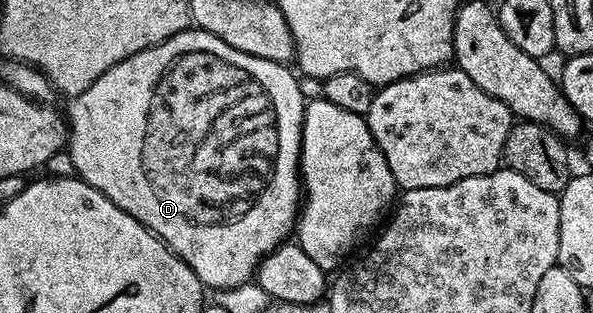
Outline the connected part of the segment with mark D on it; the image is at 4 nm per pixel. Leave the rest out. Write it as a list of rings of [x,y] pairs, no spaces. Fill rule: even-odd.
[[[190,26],[138,54],[130,54],[122,62],[110,66],[90,90],[71,97],[67,101],[66,123],[68,138],[66,141],[66,158],[74,162],[74,170],[79,179],[85,180],[94,190],[98,190],[118,210],[126,210],[142,226],[150,229],[165,246],[168,247],[204,284],[205,289],[215,290],[242,286],[255,277],[256,269],[264,257],[269,256],[279,244],[289,239],[295,229],[300,205],[302,203],[302,181],[300,178],[300,143],[302,142],[302,122],[306,95],[296,81],[297,73],[288,64],[279,64],[266,58],[254,58],[254,54],[242,54],[214,38],[206,30]]]

